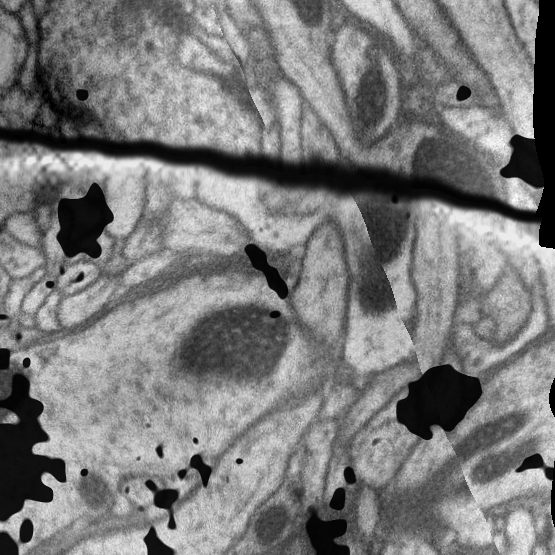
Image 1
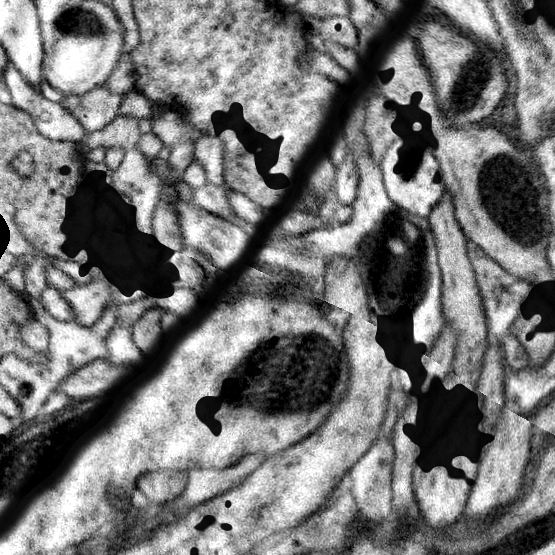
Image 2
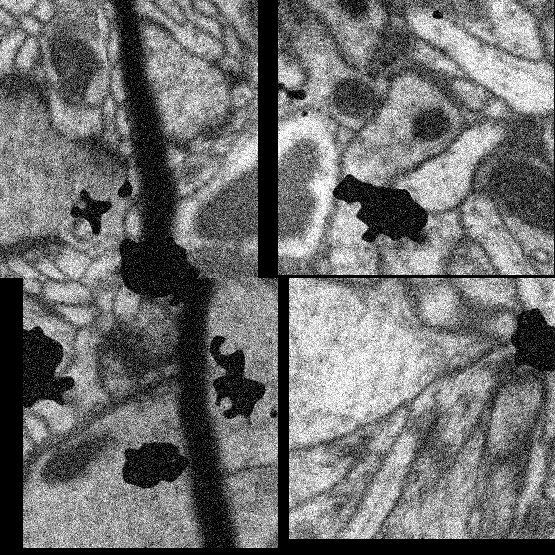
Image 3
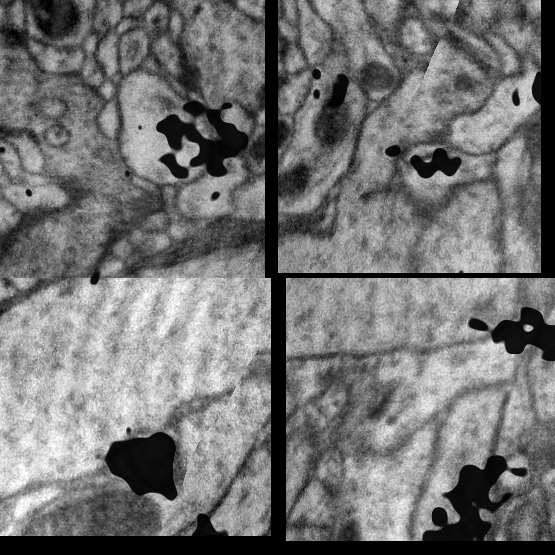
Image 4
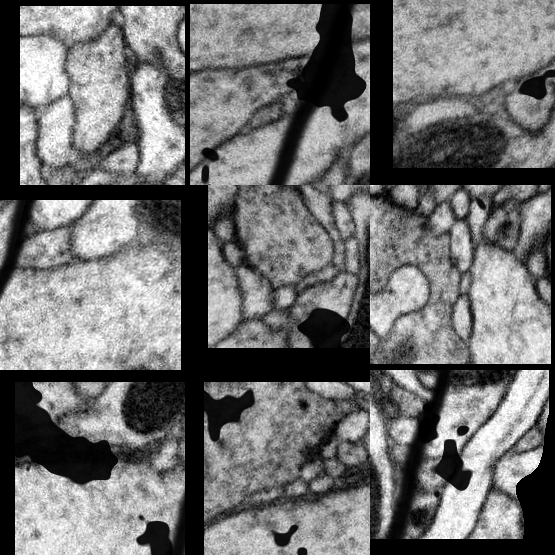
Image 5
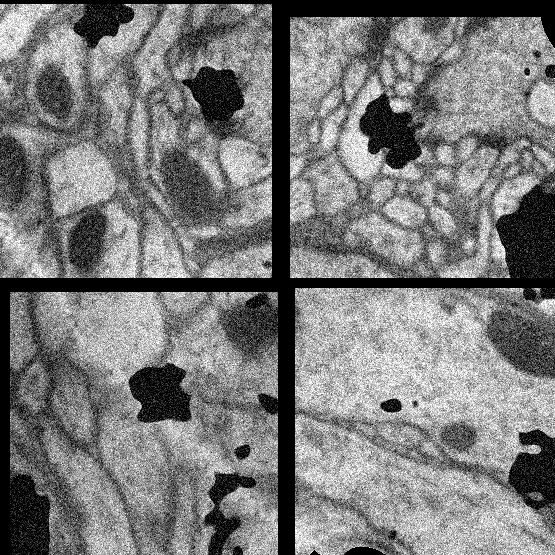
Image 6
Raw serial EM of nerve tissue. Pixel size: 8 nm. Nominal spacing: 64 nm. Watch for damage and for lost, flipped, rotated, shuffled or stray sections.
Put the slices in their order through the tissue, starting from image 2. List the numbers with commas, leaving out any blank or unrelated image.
2, 1, 6, 3, 4, 5

